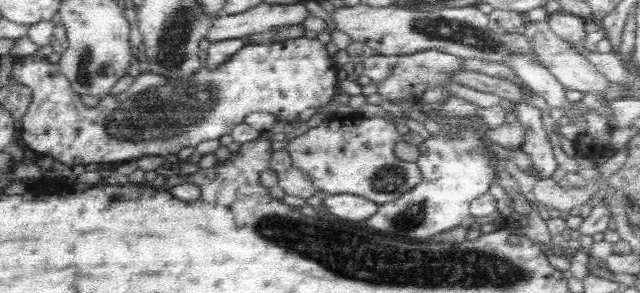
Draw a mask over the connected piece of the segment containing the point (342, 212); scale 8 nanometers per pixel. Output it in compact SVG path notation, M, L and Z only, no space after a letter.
M350 194L327 196L324 205L335 217L345 221L369 219L371 215L375 215L379 207L369 199Z

